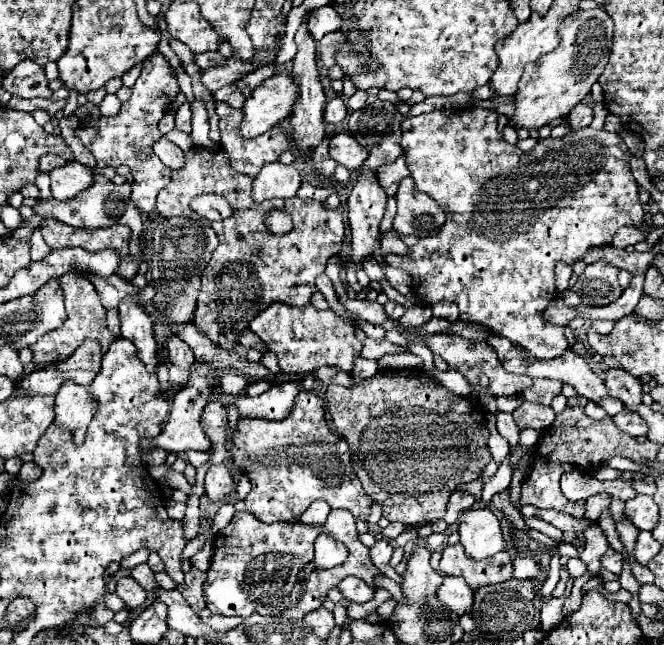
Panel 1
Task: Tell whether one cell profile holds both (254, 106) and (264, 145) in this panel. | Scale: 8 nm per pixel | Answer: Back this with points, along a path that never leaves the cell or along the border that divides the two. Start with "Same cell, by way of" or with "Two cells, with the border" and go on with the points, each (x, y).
Two cells, with the border (242, 109), (244, 118), (241, 122), (239, 134), (243, 138), (258, 138), (271, 128), (279, 125)

